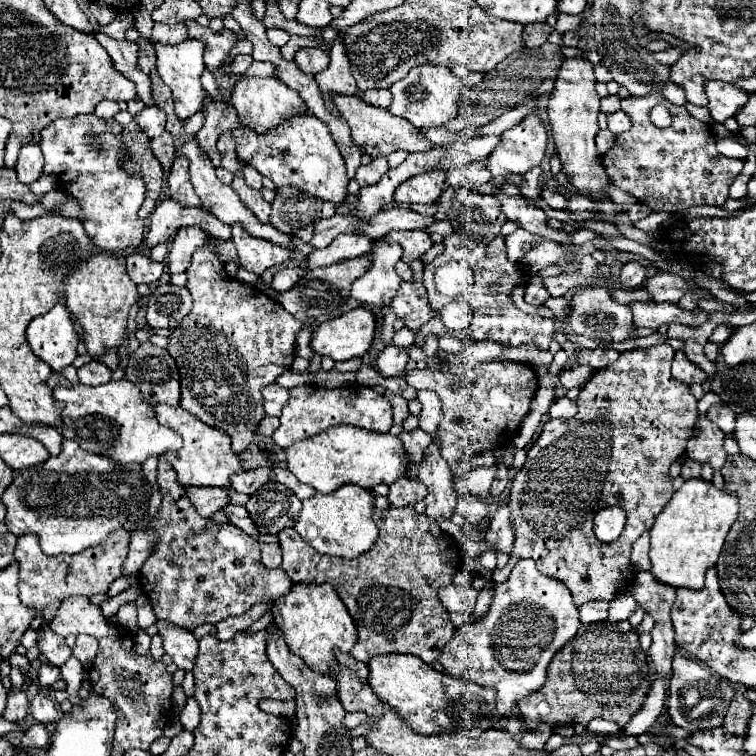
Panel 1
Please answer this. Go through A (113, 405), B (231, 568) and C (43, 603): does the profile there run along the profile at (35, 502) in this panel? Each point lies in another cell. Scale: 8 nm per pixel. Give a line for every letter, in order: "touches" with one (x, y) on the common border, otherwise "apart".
A: touches (101, 453)
B: touches (132, 520)
C: touches (66, 553)

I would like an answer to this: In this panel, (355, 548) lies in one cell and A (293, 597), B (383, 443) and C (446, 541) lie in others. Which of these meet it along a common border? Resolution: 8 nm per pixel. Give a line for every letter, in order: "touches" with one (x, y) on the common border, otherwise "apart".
A: apart
B: touches (342, 486)
C: touches (338, 556)

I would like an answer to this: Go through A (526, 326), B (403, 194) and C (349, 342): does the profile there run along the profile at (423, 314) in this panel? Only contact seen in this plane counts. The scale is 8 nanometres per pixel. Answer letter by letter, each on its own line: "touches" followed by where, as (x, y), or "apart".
A: touches (431, 317)
B: apart
C: apart

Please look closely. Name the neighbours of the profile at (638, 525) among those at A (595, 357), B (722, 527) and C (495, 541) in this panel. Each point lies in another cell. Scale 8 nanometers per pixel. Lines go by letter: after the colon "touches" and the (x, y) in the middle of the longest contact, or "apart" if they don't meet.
A: touches (603, 368)
B: touches (662, 510)
C: touches (511, 528)

